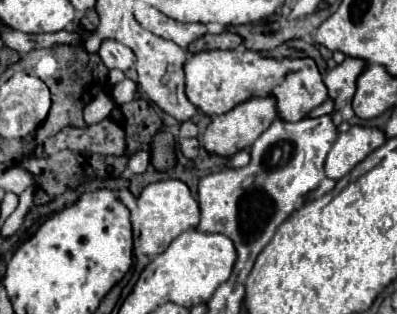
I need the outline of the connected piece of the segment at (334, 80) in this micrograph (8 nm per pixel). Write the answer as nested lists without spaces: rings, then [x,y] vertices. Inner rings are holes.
[[[345,59],[341,65],[331,69],[323,77],[327,93],[329,93],[329,97],[335,103],[335,111],[341,111],[343,105],[353,97],[357,75],[363,69],[365,69],[365,63],[361,59]]]

